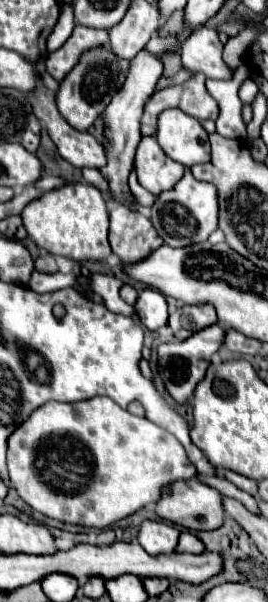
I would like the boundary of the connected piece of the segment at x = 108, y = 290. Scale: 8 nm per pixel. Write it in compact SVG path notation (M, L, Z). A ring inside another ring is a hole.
M94 274L88 284L92 286L94 294L100 294L106 302L106 308L116 312L116 314L122 314L122 316L134 316L134 306L122 302L120 298L120 286L124 284L122 280L114 278L114 276L104 276L104 274ZM100 284L100 286L98 286Z

